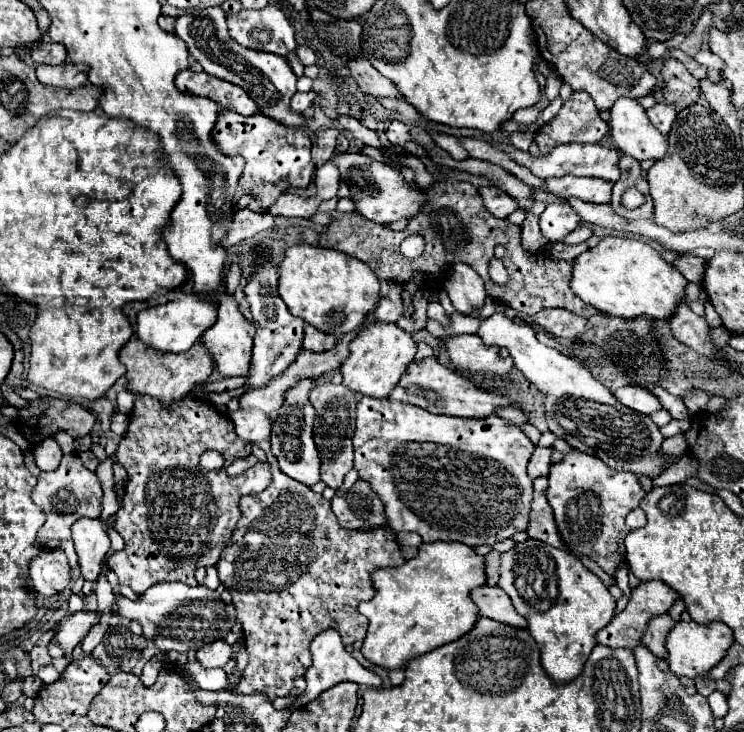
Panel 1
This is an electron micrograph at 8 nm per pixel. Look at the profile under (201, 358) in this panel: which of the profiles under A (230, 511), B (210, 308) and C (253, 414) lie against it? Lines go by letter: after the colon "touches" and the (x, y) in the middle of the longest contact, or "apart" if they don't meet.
A: touches (161, 401)
B: touches (163, 351)
C: apart

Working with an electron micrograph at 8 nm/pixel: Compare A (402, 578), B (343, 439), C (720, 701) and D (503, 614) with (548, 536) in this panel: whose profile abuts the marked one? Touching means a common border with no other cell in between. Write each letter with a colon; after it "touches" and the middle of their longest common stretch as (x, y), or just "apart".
A: apart
B: apart
C: apart
D: apart

